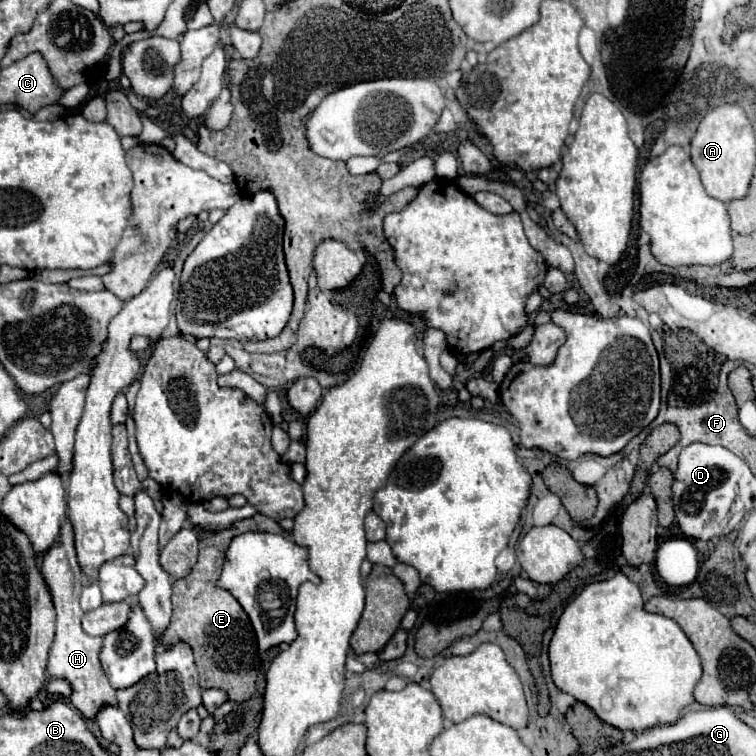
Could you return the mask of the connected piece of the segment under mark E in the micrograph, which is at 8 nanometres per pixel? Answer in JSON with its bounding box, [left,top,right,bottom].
[157,513,289,703]

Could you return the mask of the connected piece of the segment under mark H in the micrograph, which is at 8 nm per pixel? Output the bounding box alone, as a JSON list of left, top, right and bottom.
[41,519,115,721]

